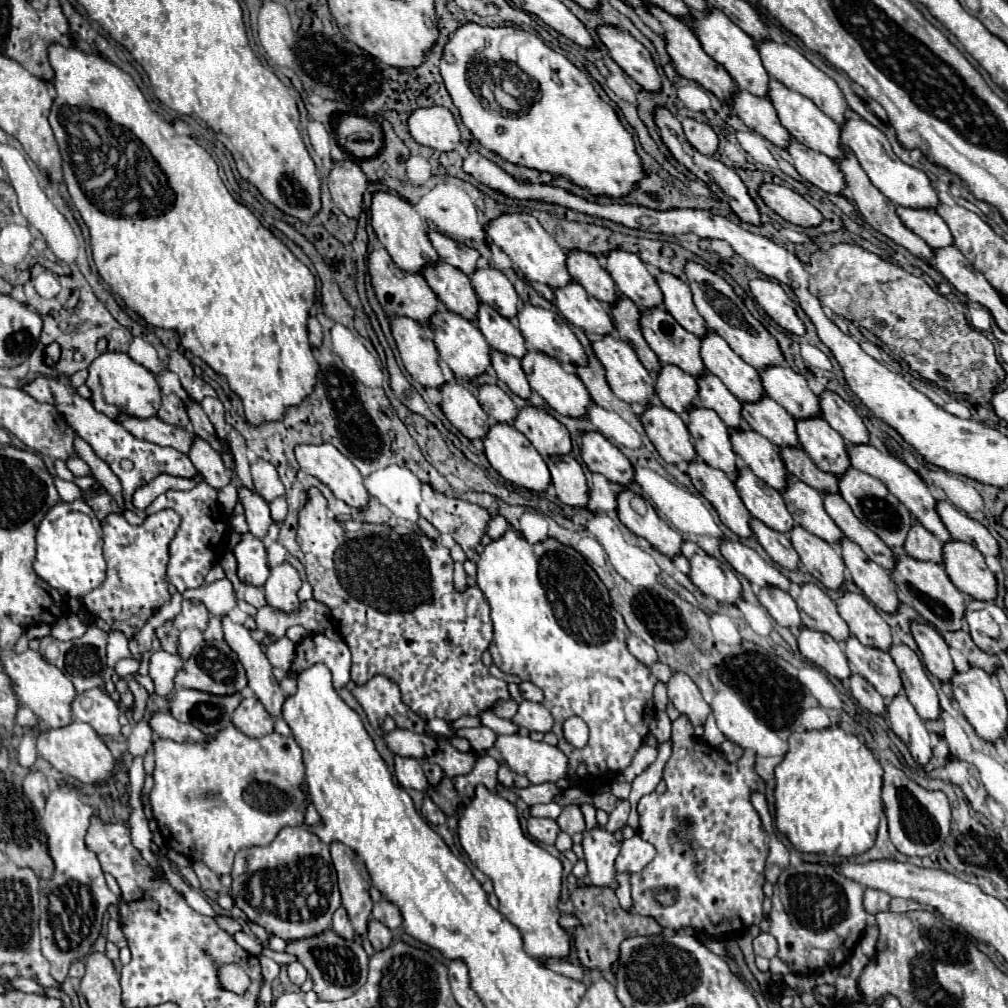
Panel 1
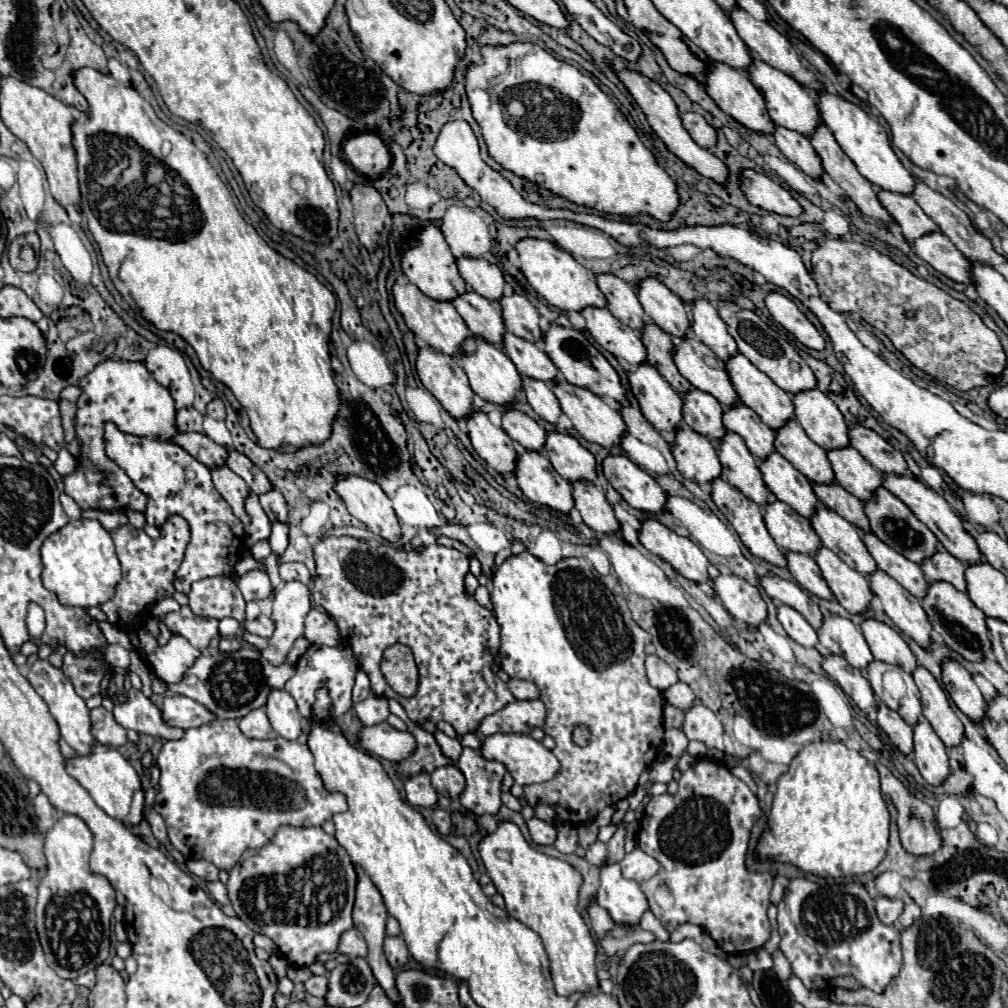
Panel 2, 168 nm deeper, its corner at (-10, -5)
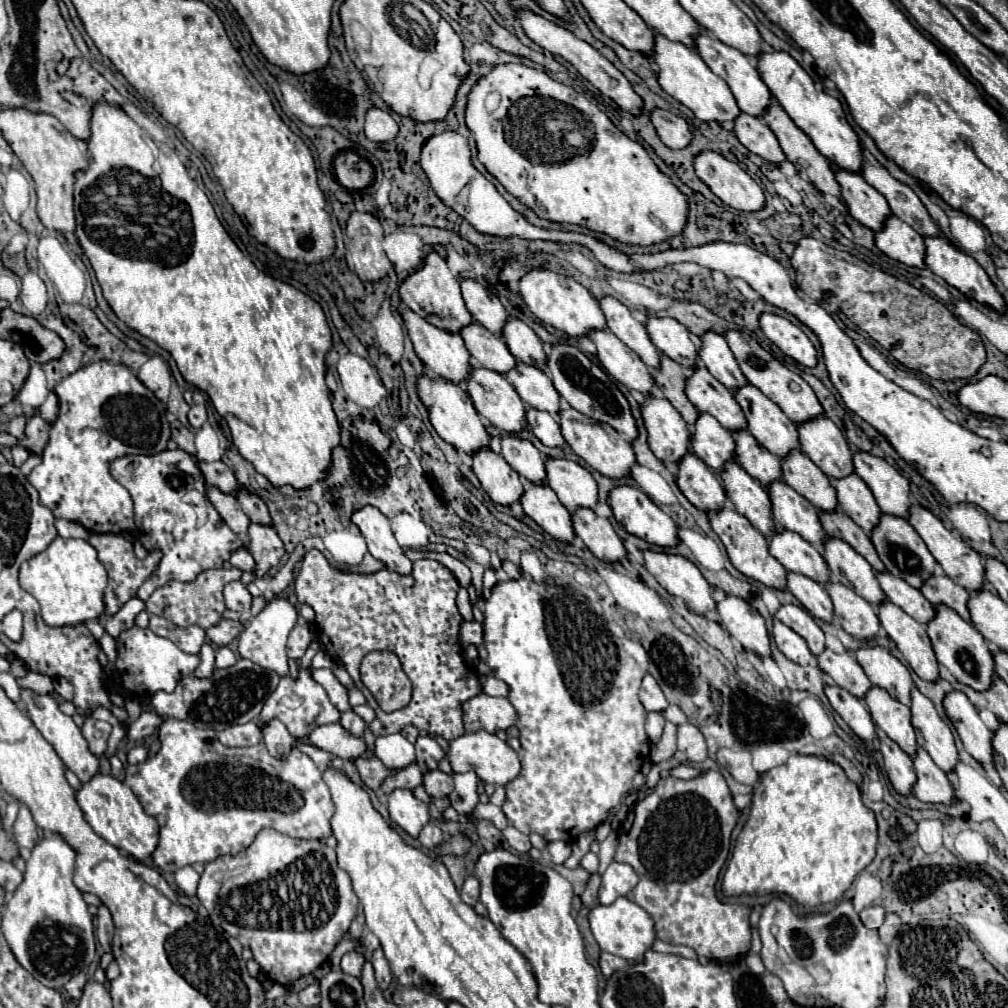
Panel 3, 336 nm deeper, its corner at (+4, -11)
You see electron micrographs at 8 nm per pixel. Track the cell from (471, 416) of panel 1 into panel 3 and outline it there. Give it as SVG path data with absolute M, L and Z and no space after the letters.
M482 447L472 453L472 471L494 503L510 505L524 493L520 475L506 463L500 453L492 451L490 447Z

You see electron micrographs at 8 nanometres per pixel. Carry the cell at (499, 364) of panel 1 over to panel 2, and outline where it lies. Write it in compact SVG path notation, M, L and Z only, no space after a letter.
M522 379L522 383L524 383L524 393L528 397L528 403L538 413L538 417L556 425L562 411L552 389L546 383L536 381L536 379Z

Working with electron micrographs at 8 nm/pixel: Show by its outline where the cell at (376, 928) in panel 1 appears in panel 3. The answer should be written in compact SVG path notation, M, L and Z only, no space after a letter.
M376 949L372 953L372 965L374 965L374 973L376 973L376 981L378 981L378 987L382 991L386 991L390 987L390 981L392 981L392 971L390 971L390 965L382 953L382 949Z

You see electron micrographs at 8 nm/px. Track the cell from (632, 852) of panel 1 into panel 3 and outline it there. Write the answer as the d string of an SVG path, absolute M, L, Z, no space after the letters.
M614 861L602 875L602 885L600 885L600 903L608 905L614 899L618 899L620 895L626 895L628 891L632 891L638 883L638 875L634 873L634 869L626 863L618 863Z

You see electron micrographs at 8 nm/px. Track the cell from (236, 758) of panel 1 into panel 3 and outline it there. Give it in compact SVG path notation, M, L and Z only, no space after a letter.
M178 719L164 721L158 731L158 743L160 749L152 759L126 767L124 783L136 791L144 811L158 821L160 841L152 853L152 861L162 871L176 873L186 865L210 863L222 855L236 855L246 849L264 827L274 827L298 839L322 839L332 833L330 819L334 815L334 803L328 785L322 781L322 771L314 761L296 747L286 759L270 757L264 743L232 749L218 741L214 729L198 729Z

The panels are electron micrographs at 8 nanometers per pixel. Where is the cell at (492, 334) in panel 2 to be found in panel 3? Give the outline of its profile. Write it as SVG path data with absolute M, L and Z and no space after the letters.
M472 321L470 325L462 327L460 335L472 359L476 359L472 363L494 369L498 373L506 373L516 365L516 359L506 349L506 343L500 337L494 337L494 333L490 333L488 329L482 329L478 321Z

